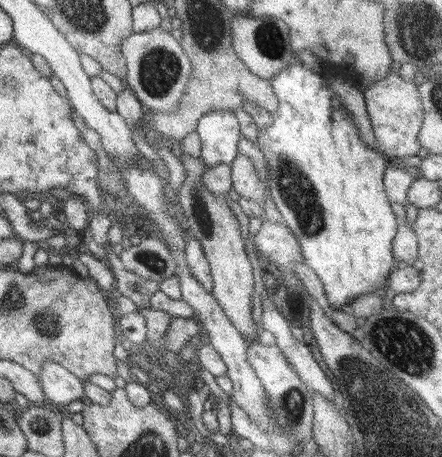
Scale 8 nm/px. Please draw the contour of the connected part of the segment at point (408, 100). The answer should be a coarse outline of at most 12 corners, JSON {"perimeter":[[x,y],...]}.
{"perimeter":[[398,70],[363,95],[378,151],[396,162],[422,149],[414,79]]}

